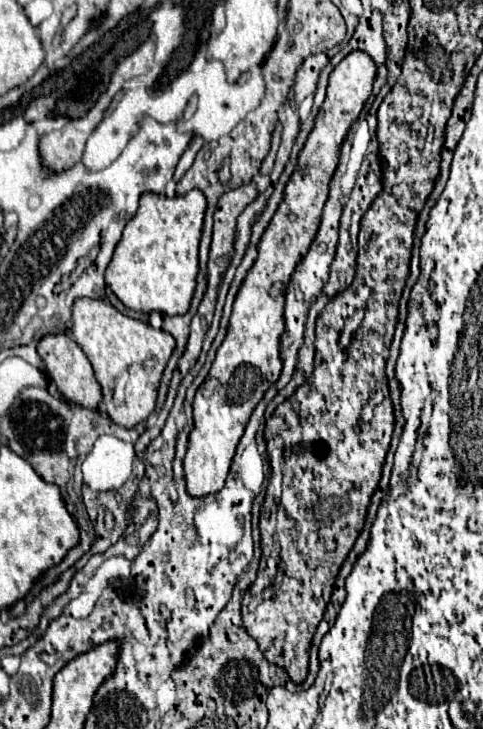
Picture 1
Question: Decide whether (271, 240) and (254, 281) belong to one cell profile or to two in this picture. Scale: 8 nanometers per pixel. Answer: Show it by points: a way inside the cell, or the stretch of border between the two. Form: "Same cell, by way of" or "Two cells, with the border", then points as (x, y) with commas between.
Same cell, by way of (267, 264)

